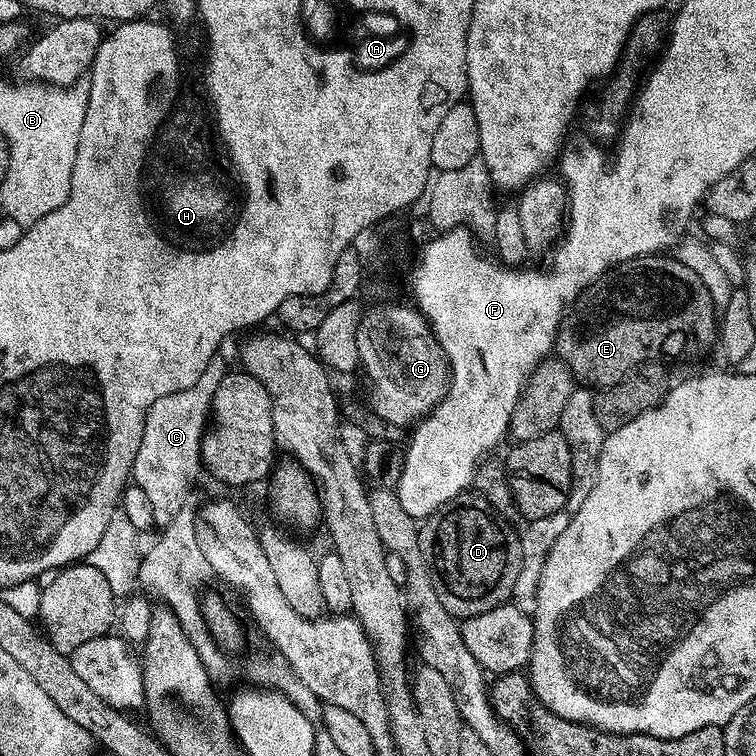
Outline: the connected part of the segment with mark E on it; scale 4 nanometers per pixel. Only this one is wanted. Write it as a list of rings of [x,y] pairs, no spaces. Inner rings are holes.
[[[657,254],[655,256],[639,256],[633,260],[627,260],[617,264],[614,268],[609,268],[607,272],[602,272],[593,284],[585,287],[582,295],[575,301],[574,307],[567,313],[562,327],[558,333],[558,339],[554,345],[559,359],[563,360],[572,370],[572,375],[577,381],[585,380],[588,384],[604,384],[600,386],[611,386],[624,379],[629,372],[641,367],[645,362],[651,361],[661,352],[664,356],[684,356],[687,352],[704,352],[712,343],[714,345],[718,340],[718,311],[712,304],[711,296],[702,278],[690,270],[675,255]]]

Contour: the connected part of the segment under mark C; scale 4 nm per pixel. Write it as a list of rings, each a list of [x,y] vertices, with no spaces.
[[[199,384],[164,395],[154,402],[144,423],[143,440],[139,454],[135,456],[132,478],[150,500],[153,520],[162,530],[188,504],[190,488],[202,469],[204,424],[210,416],[210,396],[204,387]]]

